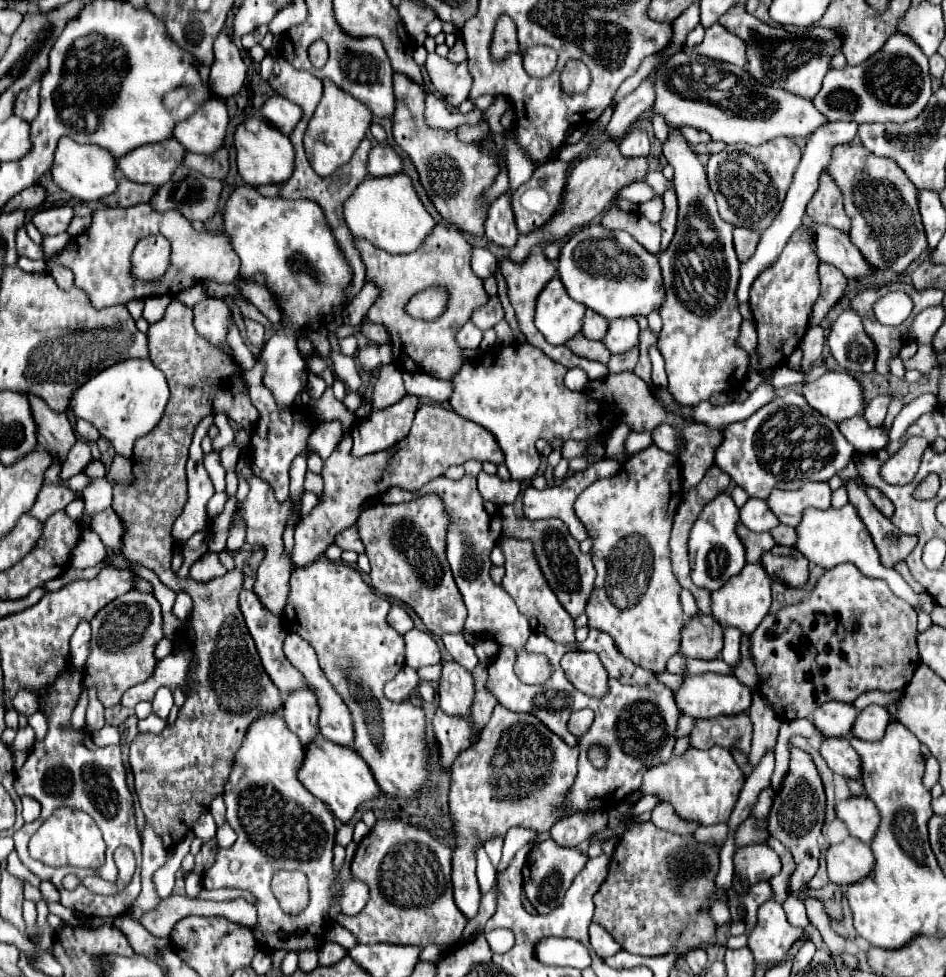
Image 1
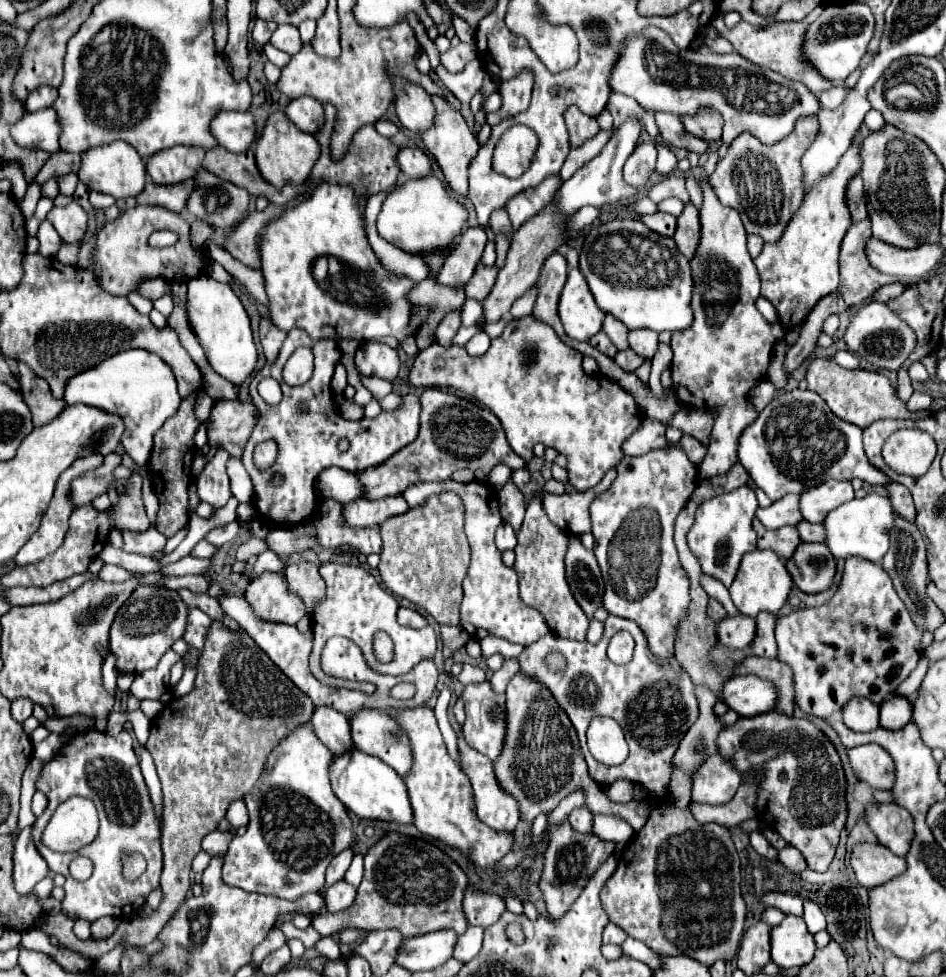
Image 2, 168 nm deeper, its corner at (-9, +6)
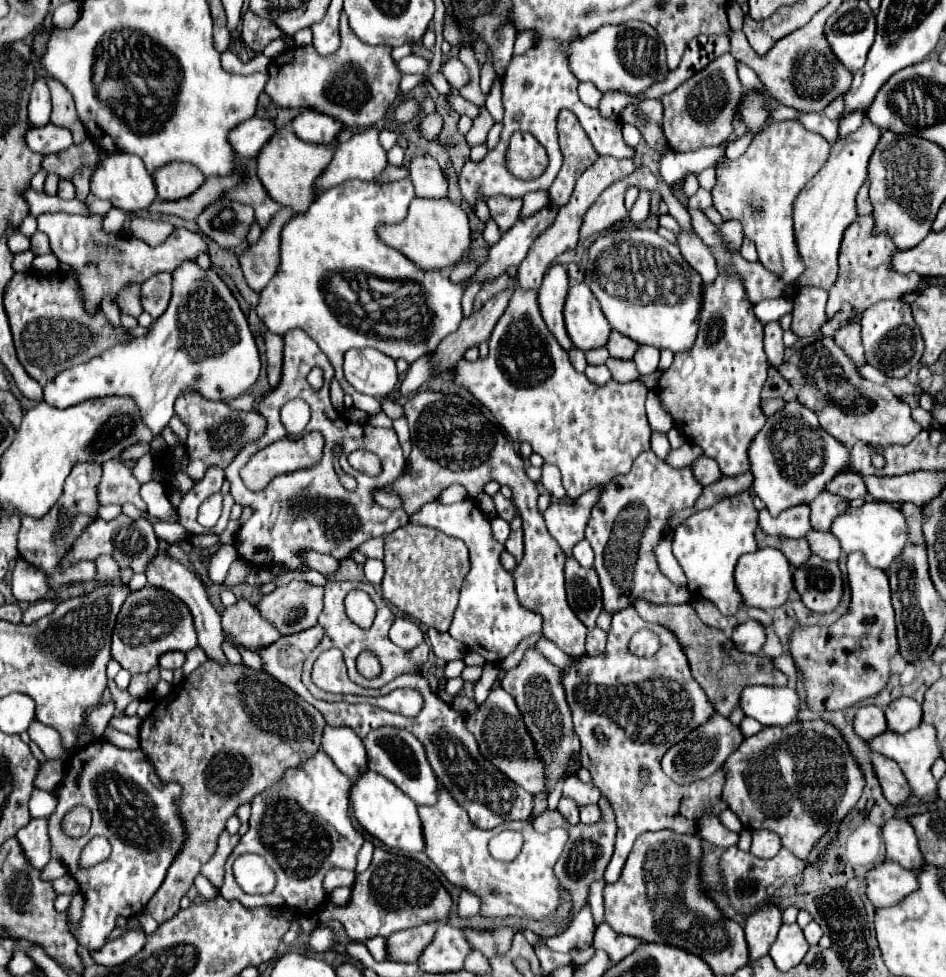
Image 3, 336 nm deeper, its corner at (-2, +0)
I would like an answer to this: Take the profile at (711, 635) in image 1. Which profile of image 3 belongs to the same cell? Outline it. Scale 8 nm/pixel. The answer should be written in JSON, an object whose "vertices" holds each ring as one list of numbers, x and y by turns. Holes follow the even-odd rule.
{"vertices":[[745,619,733,631,733,643,737,645,737,649,745,653,759,653,765,645,765,639,767,639,767,629,755,619]]}

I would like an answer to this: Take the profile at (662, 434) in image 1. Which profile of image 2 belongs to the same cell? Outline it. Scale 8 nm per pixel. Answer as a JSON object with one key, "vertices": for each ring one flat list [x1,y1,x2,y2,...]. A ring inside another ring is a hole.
{"vertices":[[682,435,680,437,680,441,678,441,678,445,682,447,682,451,688,455,688,459,694,463,694,465,698,465,700,461,702,461,702,457,706,455,706,447,702,447,702,443,698,441,698,439,692,439,692,435]]}

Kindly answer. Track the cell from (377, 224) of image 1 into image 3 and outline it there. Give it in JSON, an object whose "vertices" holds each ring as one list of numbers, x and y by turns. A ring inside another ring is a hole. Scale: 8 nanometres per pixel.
{"vertices":[[413,199,409,215,397,225,381,225,381,239,407,255,421,269,447,269,457,265,471,245,471,227,467,213,449,199]]}

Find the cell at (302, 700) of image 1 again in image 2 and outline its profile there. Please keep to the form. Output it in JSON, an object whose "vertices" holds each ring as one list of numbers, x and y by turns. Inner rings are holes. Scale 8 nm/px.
{"vertices":[[324,705,314,707,310,723,314,727,316,737,334,755,342,755,354,747,348,733,348,717,340,715,340,711,336,711,334,707,324,707]]}

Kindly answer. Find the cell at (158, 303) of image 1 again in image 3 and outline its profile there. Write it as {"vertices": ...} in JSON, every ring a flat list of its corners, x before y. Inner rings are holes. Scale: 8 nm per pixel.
{"vertices":[[157,273,149,281,141,283,141,305,153,319,161,317,171,299,171,275]]}

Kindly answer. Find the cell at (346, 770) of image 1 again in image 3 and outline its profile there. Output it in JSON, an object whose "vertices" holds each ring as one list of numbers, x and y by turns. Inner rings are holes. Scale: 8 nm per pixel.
{"vertices":[[367,771,363,777,357,779,357,783,351,789,351,805,355,809,355,817,359,819,359,823,383,845,395,847,395,849,401,849,407,853,419,853,425,849,423,827,421,827,421,819,419,819,415,801,411,801,389,779,379,777,373,771]]}

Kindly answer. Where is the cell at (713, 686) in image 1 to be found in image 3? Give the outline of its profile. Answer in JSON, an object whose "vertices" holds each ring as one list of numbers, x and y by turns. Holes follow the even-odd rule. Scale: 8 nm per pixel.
{"vertices":[[745,687,741,693,741,709,747,717,757,719,761,725,785,727,797,721,799,695,791,687]]}

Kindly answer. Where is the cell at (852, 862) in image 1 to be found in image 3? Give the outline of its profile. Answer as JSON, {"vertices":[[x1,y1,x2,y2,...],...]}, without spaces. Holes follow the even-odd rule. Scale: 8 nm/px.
{"vertices":[[883,861,867,873,867,897,877,909,893,907,917,891,917,875,893,861]]}

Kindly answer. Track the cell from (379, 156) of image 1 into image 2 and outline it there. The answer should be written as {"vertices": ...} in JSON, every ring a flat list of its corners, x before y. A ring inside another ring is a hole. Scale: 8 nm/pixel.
{"vertices":[[400,147,396,153,396,163,400,167,400,173,408,179,424,177,430,173,430,159,418,147]]}

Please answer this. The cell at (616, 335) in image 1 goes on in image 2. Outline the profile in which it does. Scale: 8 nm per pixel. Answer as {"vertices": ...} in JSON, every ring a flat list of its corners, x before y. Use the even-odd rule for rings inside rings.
{"vertices":[[628,331,628,345,644,359,652,359,658,347,656,331]]}

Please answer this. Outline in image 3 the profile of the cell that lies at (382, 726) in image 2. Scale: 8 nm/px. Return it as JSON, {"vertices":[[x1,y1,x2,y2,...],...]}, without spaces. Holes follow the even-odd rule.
{"vertices":[[381,727,375,729,365,737,365,749,369,757,369,769,387,777,391,783,395,783,405,795,409,795,417,805,433,805,437,803,437,793,439,793,439,783,429,769,429,761,423,753,423,745,413,737,407,729,397,729,397,727]]}

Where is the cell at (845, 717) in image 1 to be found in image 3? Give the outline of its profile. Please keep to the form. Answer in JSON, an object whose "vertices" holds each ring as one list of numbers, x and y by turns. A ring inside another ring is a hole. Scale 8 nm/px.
{"vertices":[[863,707,863,709,859,709,857,717,855,717,855,731,865,741,869,737,877,737,877,735,885,733,887,725,885,725,883,711,879,707]]}

